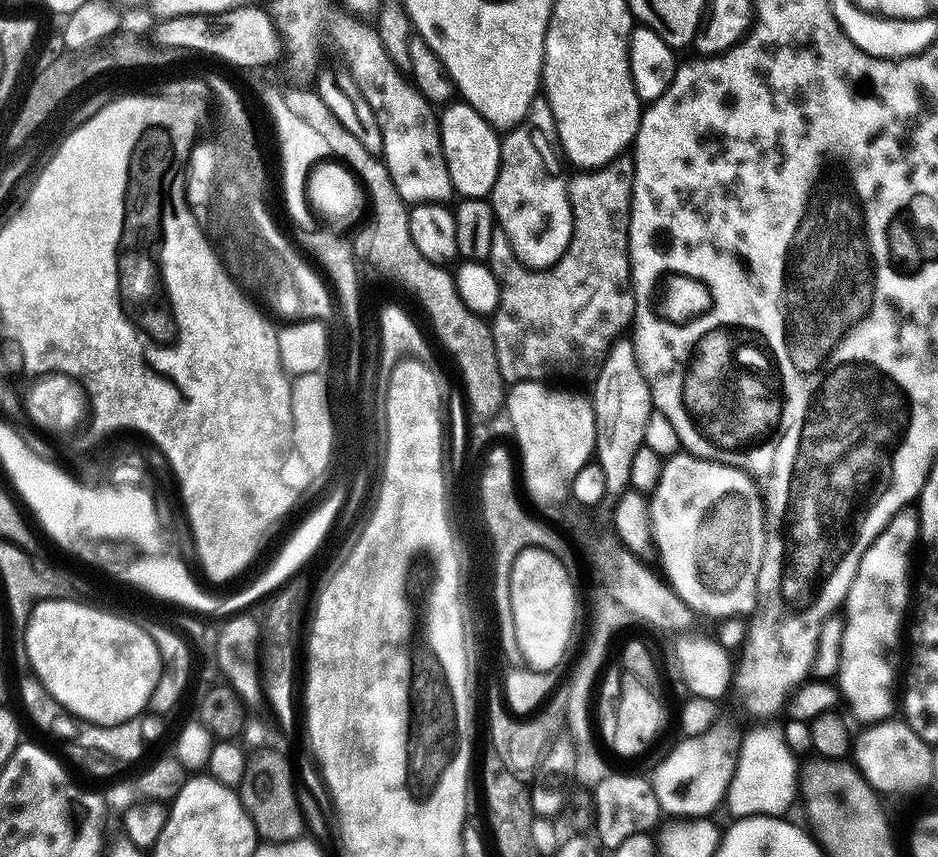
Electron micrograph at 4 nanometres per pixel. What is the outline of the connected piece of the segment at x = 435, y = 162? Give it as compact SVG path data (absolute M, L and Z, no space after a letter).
M341 11L336 16L336 52L344 59L343 67L354 78L358 90L362 90L362 98L370 102L370 110L374 110L378 118L384 139L382 159L390 170L394 190L402 194L405 204L409 206L447 205L454 193L450 170L446 170L437 109L428 103L411 79L392 61L390 54L386 54L386 46L382 46L375 27L359 15Z

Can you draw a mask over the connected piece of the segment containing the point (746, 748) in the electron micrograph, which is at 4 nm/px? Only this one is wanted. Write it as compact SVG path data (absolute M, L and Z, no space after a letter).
M772 722L765 728L752 728L747 733L743 733L740 742L740 753L736 759L736 769L734 770L734 778L728 787L728 795L726 797L726 808L729 808L736 818L745 816L779 816L783 817L784 812L792 803L798 800L798 758L790 750L790 746L786 746L786 738L784 737L783 727L772 725Z

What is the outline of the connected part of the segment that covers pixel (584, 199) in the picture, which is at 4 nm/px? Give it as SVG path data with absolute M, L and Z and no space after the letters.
M621 154L615 160L600 168L591 170L580 170L575 173L576 177L568 180L568 197L572 207L572 237L562 254L558 263L553 264L550 268L534 269L525 268L520 260L514 254L506 234L498 227L494 230L494 238L490 242L490 254L487 258L487 265L492 269L494 278L498 278L500 283L500 301L496 311L490 317L490 327L492 337L494 338L494 350L498 358L498 370L502 378L509 385L520 383L523 380L537 380L548 382L551 376L573 376L576 380L591 381L599 372L600 367L612 348L612 344L621 339L629 331L634 315L634 305L632 303L632 289L630 281L632 279L632 270L628 267L628 215L632 209L632 187L634 186L634 166L632 165L631 155Z

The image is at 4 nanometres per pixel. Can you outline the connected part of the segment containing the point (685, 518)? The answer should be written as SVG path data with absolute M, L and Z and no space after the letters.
M680 450L664 460L662 478L658 480L658 486L650 494L649 517L652 519L652 539L655 543L655 551L664 566L663 575L671 584L672 589L679 594L680 600L686 602L693 613L700 615L701 612L704 616L716 616L715 618L729 616L748 618L755 613L758 570L762 566L762 554L764 553L764 500L760 497L759 486L751 476L734 466L726 466L713 460L703 460L690 452Z

